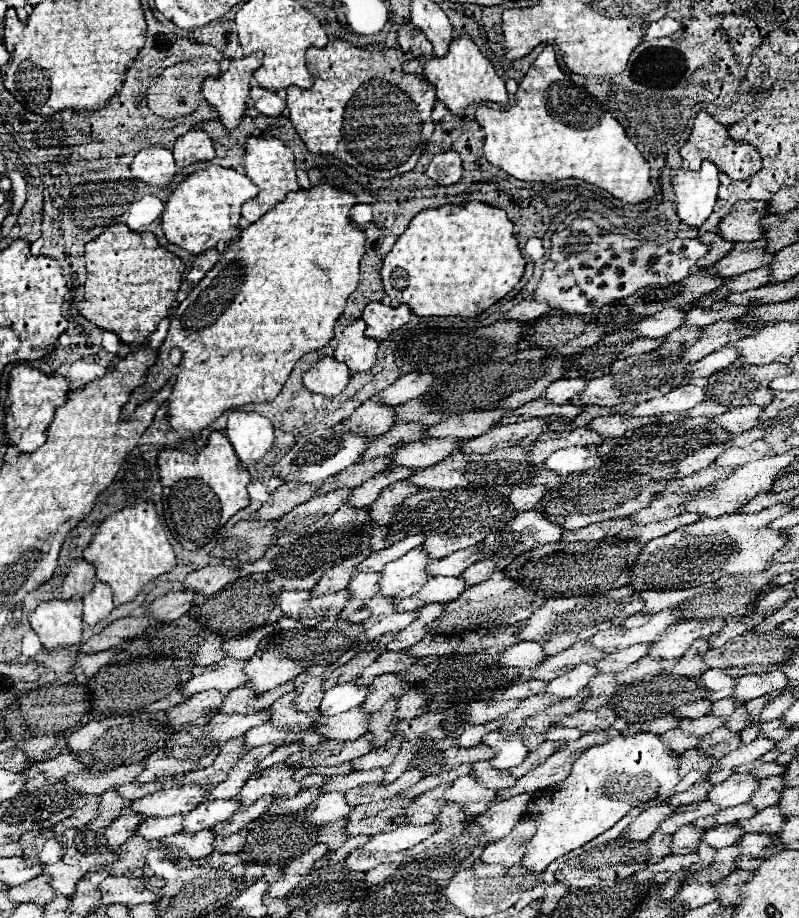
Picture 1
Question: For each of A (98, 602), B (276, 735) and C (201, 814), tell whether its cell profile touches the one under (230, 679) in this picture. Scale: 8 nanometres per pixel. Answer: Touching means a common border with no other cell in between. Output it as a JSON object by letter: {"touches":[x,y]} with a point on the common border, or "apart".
{"A":"apart","B":"apart","C":"apart"}

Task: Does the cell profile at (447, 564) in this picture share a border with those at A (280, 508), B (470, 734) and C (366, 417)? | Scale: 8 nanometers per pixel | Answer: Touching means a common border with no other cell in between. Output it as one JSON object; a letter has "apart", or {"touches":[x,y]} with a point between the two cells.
{"A":"apart","B":"apart","C":"apart"}

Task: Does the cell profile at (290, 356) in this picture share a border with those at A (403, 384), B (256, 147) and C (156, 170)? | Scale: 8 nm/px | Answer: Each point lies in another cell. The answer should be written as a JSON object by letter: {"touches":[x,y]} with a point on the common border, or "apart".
{"A":"apart","B":{"touches":[274,206]},"C":"apart"}

